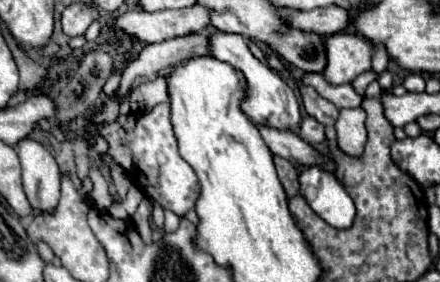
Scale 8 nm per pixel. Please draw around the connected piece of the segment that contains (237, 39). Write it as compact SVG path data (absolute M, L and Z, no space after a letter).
M215 30L209 34L209 46L211 46L211 56L215 60L227 62L239 72L243 72L247 90L245 98L241 102L241 110L255 122L255 124L267 124L279 130L297 130L301 122L301 112L299 112L299 102L293 94L293 90L279 78L279 72L271 70L267 64L259 62L251 50L247 48L247 40L241 34L227 34L223 30Z

